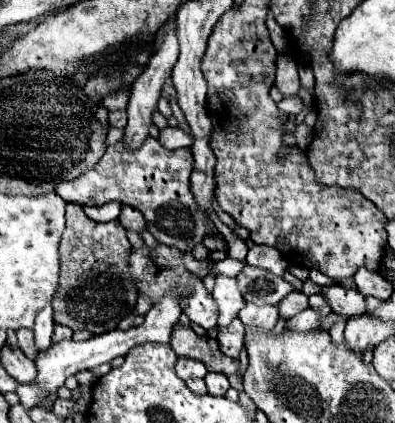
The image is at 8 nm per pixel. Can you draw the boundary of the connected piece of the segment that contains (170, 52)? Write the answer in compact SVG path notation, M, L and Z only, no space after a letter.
M170 29L164 37L162 37L162 45L160 49L150 57L150 63L144 67L144 71L140 73L140 77L134 81L132 85L132 95L130 95L130 101L128 101L128 125L124 129L124 141L130 149L136 149L138 143L142 143L148 135L148 127L152 125L152 113L156 109L156 103L160 99L160 91L162 91L162 85L164 81L170 77L172 73L172 67L176 65L178 61L178 55L180 55L180 43L178 43L178 33L176 29Z

